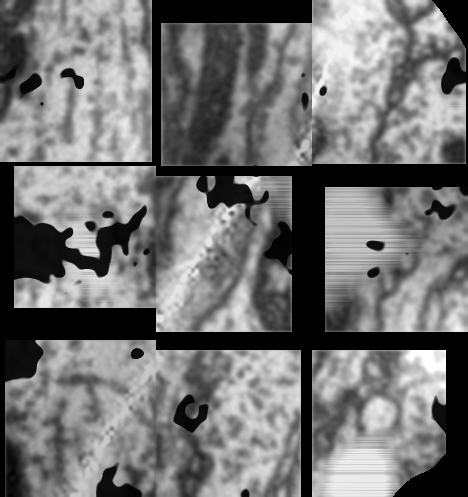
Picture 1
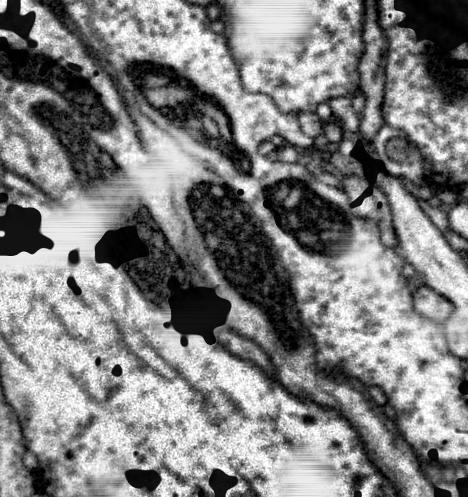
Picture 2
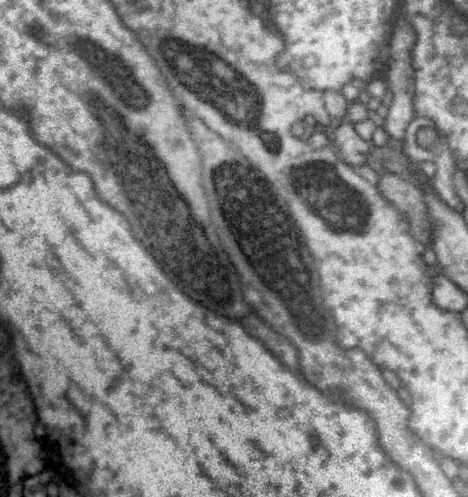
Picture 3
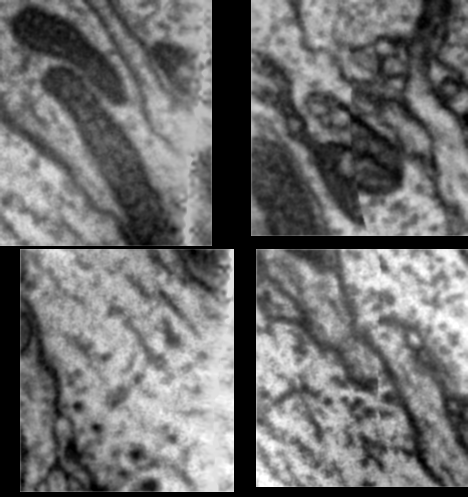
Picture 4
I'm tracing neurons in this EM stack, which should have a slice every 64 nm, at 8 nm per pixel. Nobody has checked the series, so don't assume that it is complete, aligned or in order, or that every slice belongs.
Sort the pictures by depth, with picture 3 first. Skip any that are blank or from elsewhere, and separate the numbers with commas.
3, 2, 4, 1

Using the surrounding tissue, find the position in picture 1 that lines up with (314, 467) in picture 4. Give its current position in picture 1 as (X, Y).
(70, 453)

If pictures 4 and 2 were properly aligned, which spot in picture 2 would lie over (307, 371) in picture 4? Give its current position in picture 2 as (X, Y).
(271, 410)

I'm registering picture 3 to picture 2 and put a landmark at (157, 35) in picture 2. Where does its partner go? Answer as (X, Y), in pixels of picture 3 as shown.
(191, 13)

